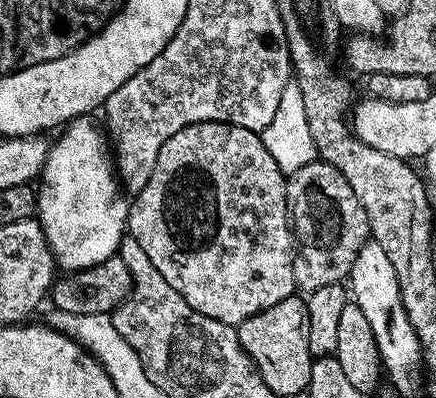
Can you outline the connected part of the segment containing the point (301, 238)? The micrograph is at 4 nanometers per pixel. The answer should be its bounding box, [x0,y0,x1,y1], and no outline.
[287,159,371,295]

